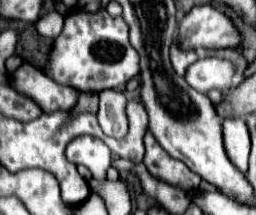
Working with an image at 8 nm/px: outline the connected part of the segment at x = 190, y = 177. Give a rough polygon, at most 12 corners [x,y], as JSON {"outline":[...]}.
{"outline":[[145,133],[143,163],[157,179],[197,191],[201,177]]}

